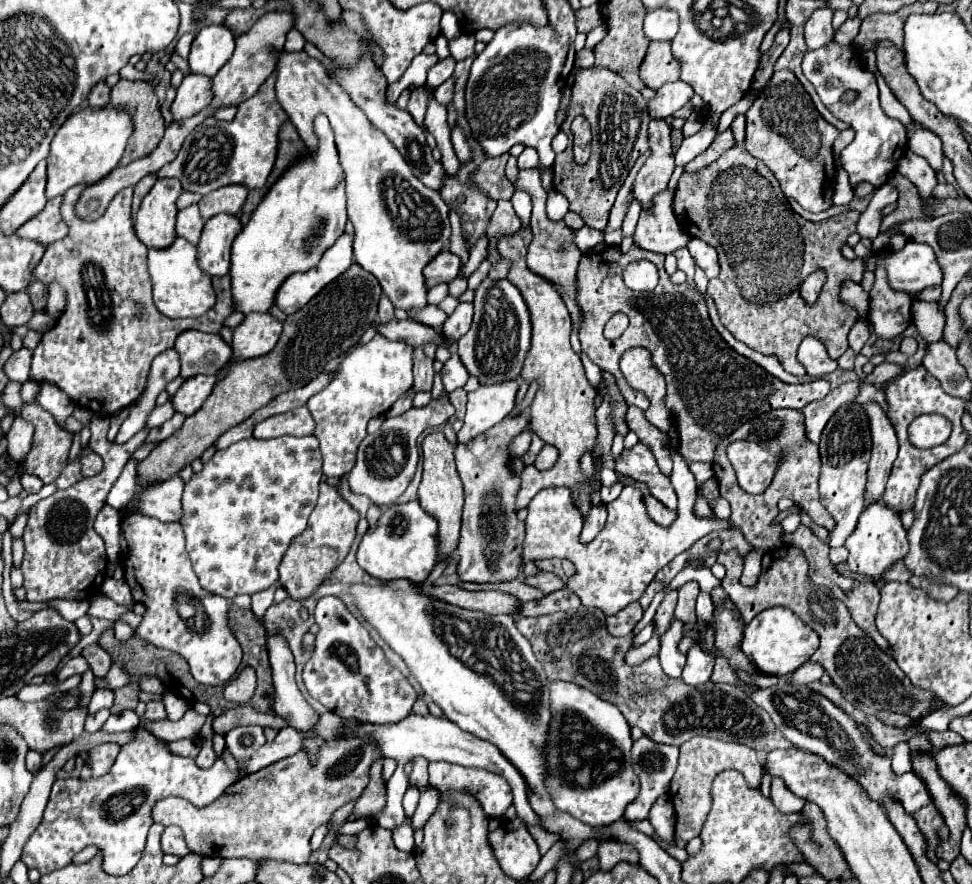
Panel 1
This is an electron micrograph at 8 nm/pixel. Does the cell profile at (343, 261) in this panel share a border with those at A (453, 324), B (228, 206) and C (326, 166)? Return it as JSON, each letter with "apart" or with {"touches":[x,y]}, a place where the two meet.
{"A":"apart","B":"apart","C":{"touches":[306,270]}}

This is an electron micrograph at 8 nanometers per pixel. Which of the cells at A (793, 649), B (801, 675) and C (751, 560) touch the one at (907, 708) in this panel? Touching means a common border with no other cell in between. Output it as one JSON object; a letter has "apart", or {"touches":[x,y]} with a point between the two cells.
{"A":{"touches":[797,616]},"B":{"touches":[818,663]},"C":{"touches":[742,570]}}

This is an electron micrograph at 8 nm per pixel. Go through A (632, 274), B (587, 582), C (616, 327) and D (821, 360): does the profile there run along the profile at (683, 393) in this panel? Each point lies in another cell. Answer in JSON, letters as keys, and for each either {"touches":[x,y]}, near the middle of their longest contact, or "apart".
{"A":{"touches":[636,290]},"B":{"touches":[680,454]},"C":{"touches":[609,319]},"D":{"touches":[818,377]}}

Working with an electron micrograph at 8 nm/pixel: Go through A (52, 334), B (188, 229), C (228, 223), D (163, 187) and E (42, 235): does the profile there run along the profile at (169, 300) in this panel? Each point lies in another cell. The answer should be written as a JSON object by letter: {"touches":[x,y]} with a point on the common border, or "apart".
{"A":{"touches":[162,312]},"B":{"touches":[186,240]},"C":{"touches":[199,265]},"D":{"touches":[164,246]},"E":"apart"}

